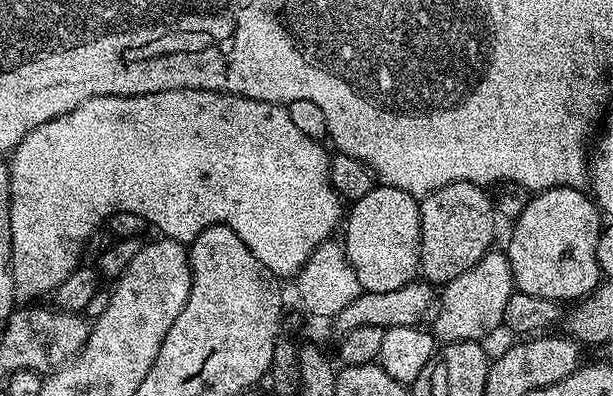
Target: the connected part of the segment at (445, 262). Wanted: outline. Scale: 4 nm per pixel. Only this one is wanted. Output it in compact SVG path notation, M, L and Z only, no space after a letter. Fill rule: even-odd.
M453 182L433 190L429 195L419 200L421 234L419 272L424 281L435 286L448 284L453 278L465 274L486 252L492 251L495 240L495 220L497 213L492 197L487 196L482 187L469 182Z

